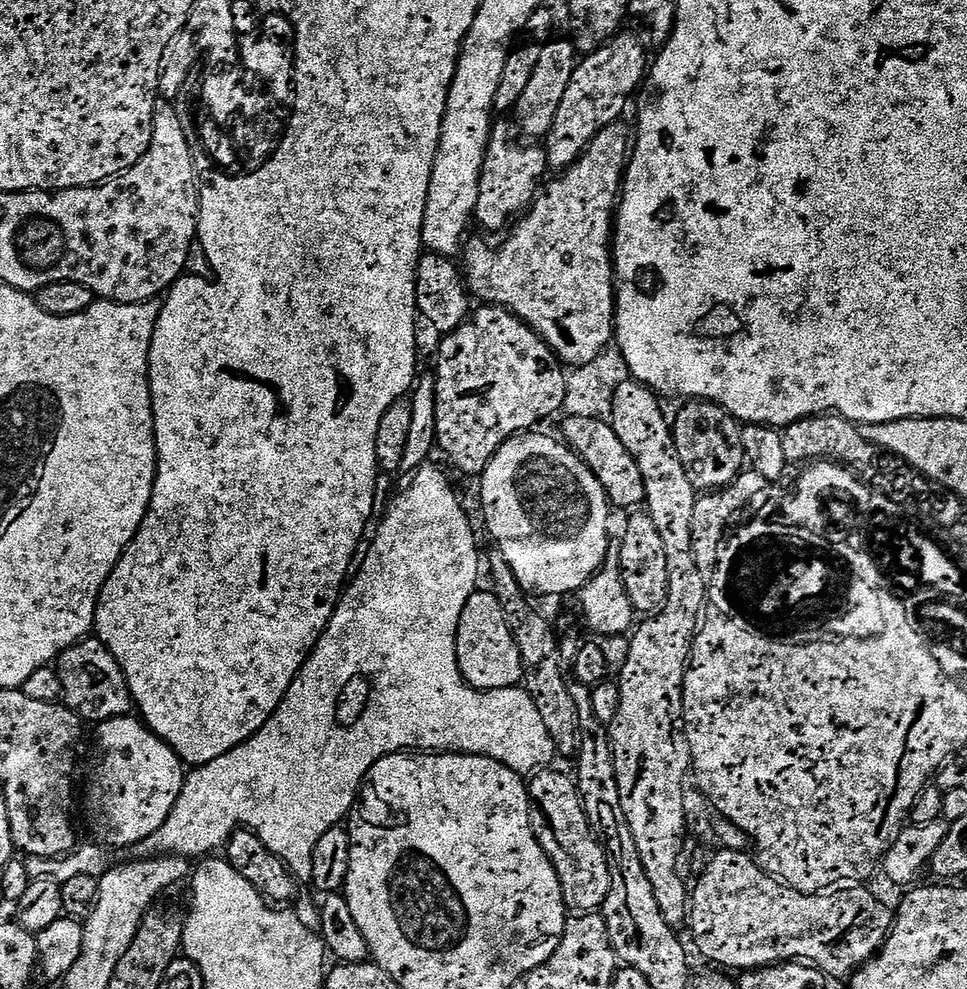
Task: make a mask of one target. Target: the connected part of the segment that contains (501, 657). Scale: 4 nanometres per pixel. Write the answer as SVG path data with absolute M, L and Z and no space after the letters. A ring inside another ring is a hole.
M477 590L466 602L462 618L456 631L456 661L464 681L477 692L500 692L500 684L509 688L517 687L512 680L520 684L524 678L524 663L520 657L520 648L506 626L506 618L498 598L491 590ZM476 652L476 656L472 656Z

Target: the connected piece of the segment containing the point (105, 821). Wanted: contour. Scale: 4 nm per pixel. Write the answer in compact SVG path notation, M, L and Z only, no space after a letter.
M135 715L105 720L98 732L100 769L88 788L88 824L105 849L135 849L170 818L170 810L182 794L186 768L176 752Z

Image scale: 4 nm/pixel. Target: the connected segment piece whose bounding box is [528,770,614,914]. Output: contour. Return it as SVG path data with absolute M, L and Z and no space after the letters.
M540 770L528 784L532 812L532 829L536 841L552 860L560 879L564 906L572 914L596 914L604 907L610 894L613 869L599 839L592 840L594 828L588 824L577 781L560 772Z

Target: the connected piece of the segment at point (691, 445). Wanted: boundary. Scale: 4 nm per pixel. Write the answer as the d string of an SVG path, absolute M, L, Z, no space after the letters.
M689 401L676 416L673 417L671 431L675 441L676 452L684 466L684 473L693 490L696 492L718 491L727 487L743 472L746 461L741 444L741 425L735 417L729 415L723 407L711 401Z

